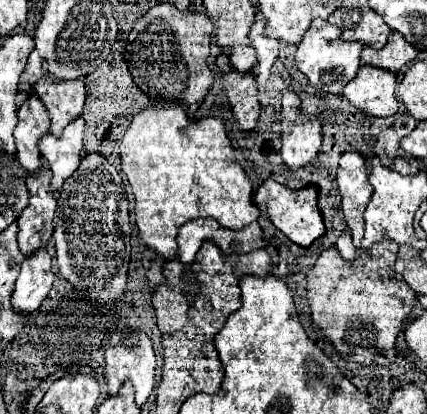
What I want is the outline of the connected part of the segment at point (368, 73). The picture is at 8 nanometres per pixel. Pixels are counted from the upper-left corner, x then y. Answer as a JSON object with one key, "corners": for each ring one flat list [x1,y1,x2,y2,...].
{"corners":[[362,65,356,77,342,89,342,95,368,115,388,117,398,111,396,75,380,67]]}

